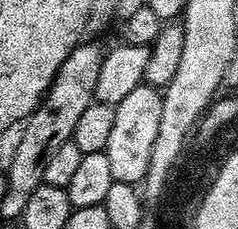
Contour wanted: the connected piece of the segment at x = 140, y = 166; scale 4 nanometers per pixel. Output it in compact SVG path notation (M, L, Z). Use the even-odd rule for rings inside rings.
M141 84L116 105L114 129L104 149L105 156L110 160L113 182L140 184L147 179L150 152L154 149L154 139L158 137L158 123L162 121L163 99L164 95L157 87Z

